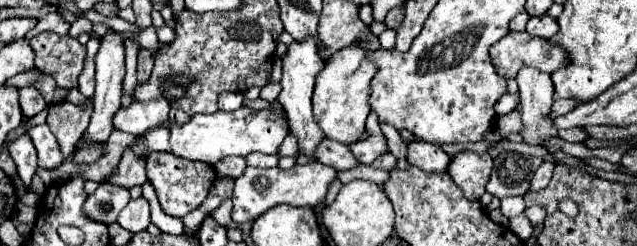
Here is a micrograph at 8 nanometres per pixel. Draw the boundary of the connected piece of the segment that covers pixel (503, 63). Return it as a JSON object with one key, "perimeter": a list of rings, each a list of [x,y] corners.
{"perimeter":[[[509,31],[501,41],[491,45],[491,61],[499,75],[515,77],[521,65],[531,65],[551,73],[557,67],[567,65],[567,55],[547,39],[529,37],[527,31]]]}

